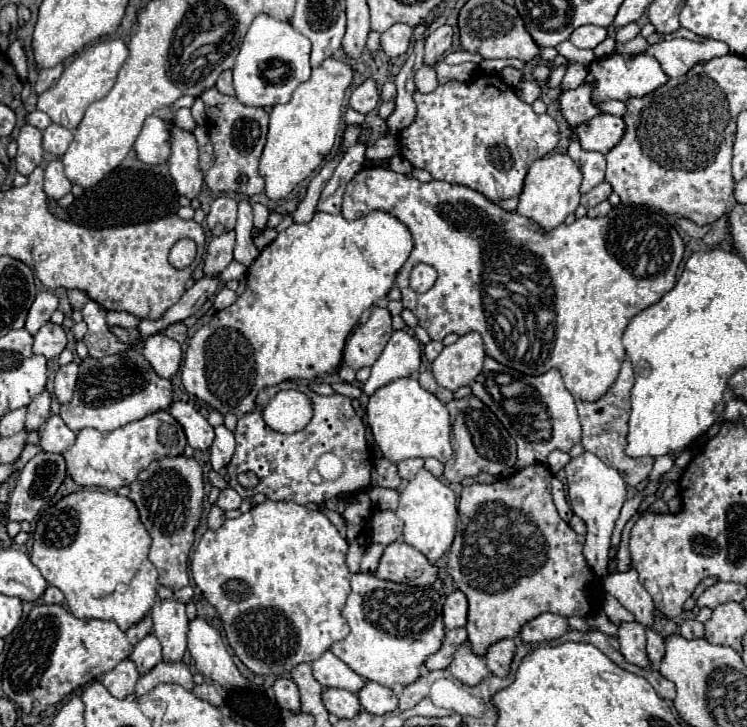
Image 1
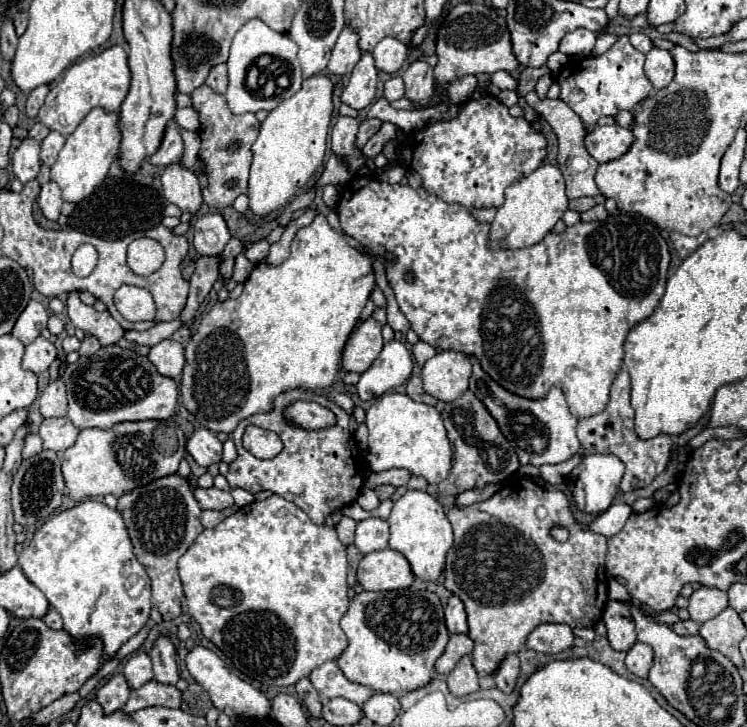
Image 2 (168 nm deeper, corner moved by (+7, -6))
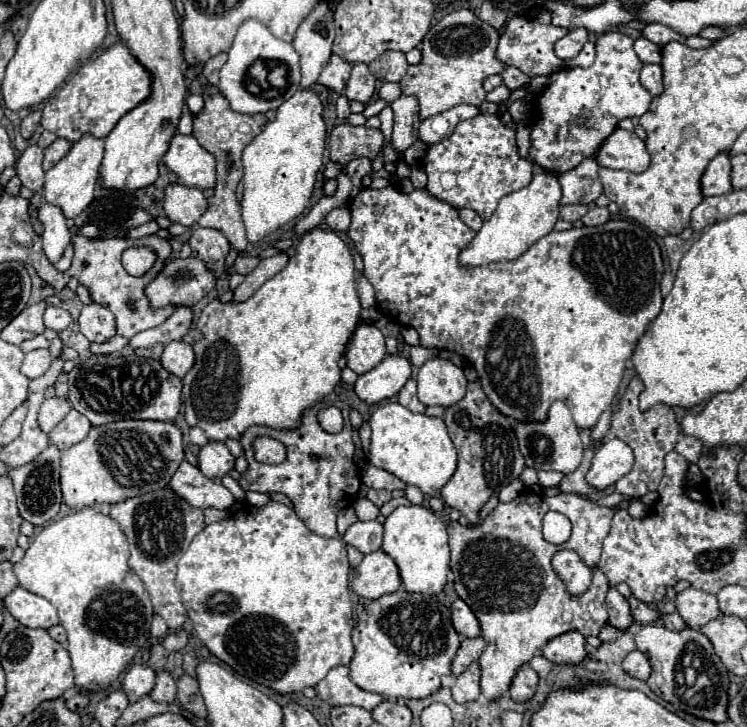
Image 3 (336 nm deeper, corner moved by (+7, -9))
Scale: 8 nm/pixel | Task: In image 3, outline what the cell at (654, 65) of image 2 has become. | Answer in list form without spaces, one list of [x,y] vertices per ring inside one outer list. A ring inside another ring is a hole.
[[[645,64],[641,68],[641,84],[651,96],[663,92],[663,68],[659,64]]]

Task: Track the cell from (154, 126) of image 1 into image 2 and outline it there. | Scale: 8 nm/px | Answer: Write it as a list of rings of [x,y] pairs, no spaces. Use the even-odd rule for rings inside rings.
[[[171,123],[163,135],[163,143],[155,155],[151,155],[151,163],[157,167],[167,167],[171,163],[179,163],[183,155],[183,139],[179,133],[179,127]]]

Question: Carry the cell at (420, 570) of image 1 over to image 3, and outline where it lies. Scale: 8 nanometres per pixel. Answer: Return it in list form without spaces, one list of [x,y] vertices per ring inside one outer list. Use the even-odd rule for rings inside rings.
[[[383,550],[367,554],[355,568],[353,590],[361,598],[375,600],[383,594],[397,592],[401,588],[401,576],[395,560]]]

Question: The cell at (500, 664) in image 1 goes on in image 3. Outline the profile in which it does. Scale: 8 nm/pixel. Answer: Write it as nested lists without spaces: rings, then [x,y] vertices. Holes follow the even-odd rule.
[[[523,664],[519,670],[517,670],[517,674],[515,674],[515,678],[513,678],[513,682],[511,682],[511,686],[509,686],[509,696],[511,696],[511,700],[515,700],[515,702],[525,702],[525,700],[529,700],[531,696],[533,696],[533,692],[535,692],[535,686],[537,686],[537,672],[529,666],[529,664]]]

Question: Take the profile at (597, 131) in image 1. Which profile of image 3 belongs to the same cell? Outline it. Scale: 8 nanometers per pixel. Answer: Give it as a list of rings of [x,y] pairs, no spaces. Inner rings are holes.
[[[617,128],[599,146],[595,160],[605,168],[621,168],[629,172],[643,172],[649,166],[645,142],[635,134]]]

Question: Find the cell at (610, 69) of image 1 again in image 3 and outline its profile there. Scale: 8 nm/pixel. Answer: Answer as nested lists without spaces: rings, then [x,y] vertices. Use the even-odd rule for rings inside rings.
[[[607,32],[607,34],[601,34],[595,44],[597,44],[597,56],[595,56],[593,66],[565,68],[561,72],[551,74],[545,92],[537,96],[535,108],[537,108],[539,120],[531,132],[531,152],[529,154],[533,162],[547,172],[565,172],[565,170],[575,168],[583,158],[595,156],[601,142],[615,130],[621,118],[635,118],[635,116],[639,118],[651,106],[653,96],[639,82],[639,70],[643,62],[633,50],[633,40],[621,32]]]

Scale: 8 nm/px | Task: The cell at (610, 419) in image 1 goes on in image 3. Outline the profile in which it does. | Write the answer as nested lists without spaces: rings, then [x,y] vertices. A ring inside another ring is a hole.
[[[633,376],[625,394],[617,400],[617,410],[611,416],[611,428],[609,428],[609,432],[615,434],[619,440],[627,442],[627,446],[631,446],[631,450],[635,454],[633,470],[623,480],[619,480],[619,484],[615,484],[617,492],[621,492],[625,496],[643,496],[643,494],[657,490],[657,486],[663,478],[665,456],[669,450],[675,448],[677,438],[679,438],[679,424],[675,420],[675,410],[659,404],[647,412],[641,412],[637,406],[637,398],[639,398],[641,390],[643,390],[641,380],[637,376]]]

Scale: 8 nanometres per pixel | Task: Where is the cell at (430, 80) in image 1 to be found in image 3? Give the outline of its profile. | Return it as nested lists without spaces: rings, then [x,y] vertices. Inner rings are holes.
[[[385,82],[381,88],[379,88],[379,98],[383,98],[385,102],[395,102],[397,98],[401,96],[401,90],[399,90],[399,84],[397,82]]]

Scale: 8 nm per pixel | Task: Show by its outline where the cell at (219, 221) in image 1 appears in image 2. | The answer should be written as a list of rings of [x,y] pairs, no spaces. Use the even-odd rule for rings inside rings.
[[[219,213],[199,217],[193,231],[193,247],[199,255],[219,255],[219,251],[223,251],[223,247],[231,239],[229,229]]]

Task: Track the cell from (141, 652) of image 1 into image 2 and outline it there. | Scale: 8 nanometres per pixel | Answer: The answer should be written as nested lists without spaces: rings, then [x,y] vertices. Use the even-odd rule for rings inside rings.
[[[139,653],[133,655],[125,667],[123,667],[123,675],[129,683],[131,689],[139,689],[141,685],[149,683],[153,679],[153,667],[151,667],[151,657],[147,653]]]

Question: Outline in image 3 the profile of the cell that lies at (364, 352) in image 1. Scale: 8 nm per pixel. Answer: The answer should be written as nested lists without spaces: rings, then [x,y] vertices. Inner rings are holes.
[[[359,324],[345,352],[347,366],[357,374],[365,374],[375,368],[385,356],[387,352],[383,334],[373,324]]]

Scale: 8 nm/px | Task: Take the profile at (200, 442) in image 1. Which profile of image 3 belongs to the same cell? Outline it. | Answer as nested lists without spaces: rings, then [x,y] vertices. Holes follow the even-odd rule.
[[[207,442],[201,450],[199,450],[199,470],[207,476],[207,478],[221,478],[225,474],[229,474],[233,470],[233,454],[227,450],[227,446],[223,442]]]

